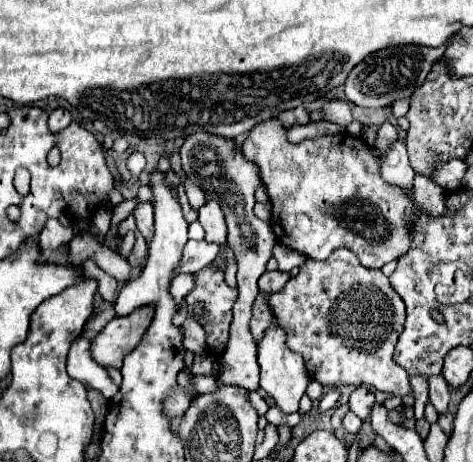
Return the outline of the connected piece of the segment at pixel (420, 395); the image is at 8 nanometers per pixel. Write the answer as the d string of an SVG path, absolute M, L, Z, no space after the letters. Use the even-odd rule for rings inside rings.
M410 377L410 385L414 389L414 411L416 411L416 419L424 417L424 407L428 403L428 381L426 377Z

